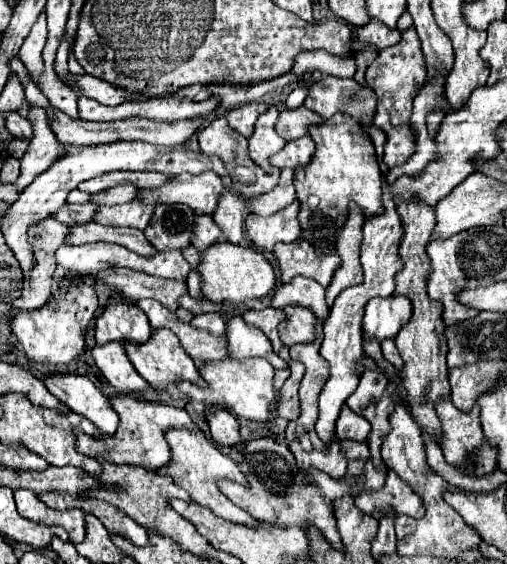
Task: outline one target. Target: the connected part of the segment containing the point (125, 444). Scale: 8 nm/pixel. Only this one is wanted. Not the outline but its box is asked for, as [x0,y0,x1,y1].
[77,395,193,471]

